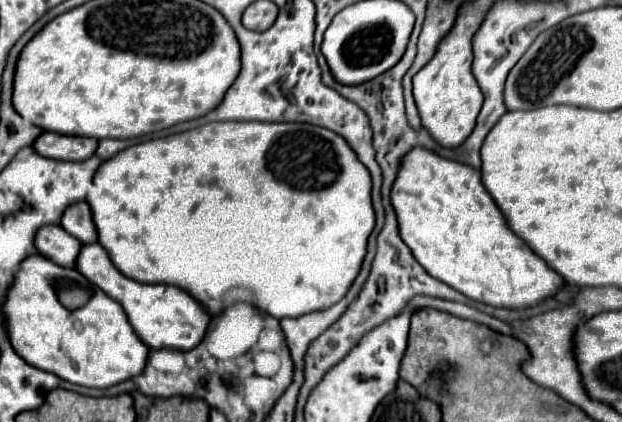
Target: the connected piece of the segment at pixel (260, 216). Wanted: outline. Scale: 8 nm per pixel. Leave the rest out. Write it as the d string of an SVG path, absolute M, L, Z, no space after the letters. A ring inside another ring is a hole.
M221 121L221 123L207 123L203 127L197 127L197 129L191 129L191 131L185 131L185 133L175 133L175 135L169 135L169 137L161 137L161 139L151 139L151 141L145 141L145 143L137 143L137 145L131 145L123 151L119 151L117 155L109 157L107 161L103 161L103 165L99 165L99 169L95 171L95 177L93 177L93 189L87 193L87 203L91 207L91 213L93 213L93 223L95 223L95 229L97 229L97 241L99 245L103 245L103 249L107 249L113 265L125 275L125 277L131 277L133 281L139 281L139 283L167 283L167 285L175 285L179 289L183 289L185 293L189 293L195 301L199 301L209 315L217 315L225 305L221 301L223 293L231 287L249 287L255 295L257 295L257 301L255 305L277 317L277 319L283 319L283 317L301 317L305 313L313 313L313 311L321 311L321 309L327 309L331 305L335 305L345 293L347 289L351 287L353 279L357 277L359 269L361 269L361 261L367 253L367 237L371 235L373 227L375 227L375 213L373 213L373 205L371 205L371 177L369 177L369 171L367 167L357 159L355 151L347 145L347 141L329 131L329 129L323 129L323 127L315 127L315 125L307 125L307 123L259 123L259 121Z

